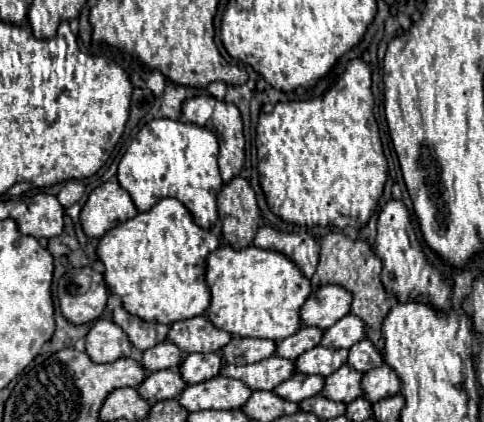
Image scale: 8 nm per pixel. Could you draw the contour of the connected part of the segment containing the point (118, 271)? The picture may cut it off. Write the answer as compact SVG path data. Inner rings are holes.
M173 197L161 199L149 211L109 229L97 245L97 257L105 265L105 285L121 297L127 313L145 321L171 325L181 319L203 315L209 307L205 287L205 257L219 247L219 239L197 227L185 209Z

